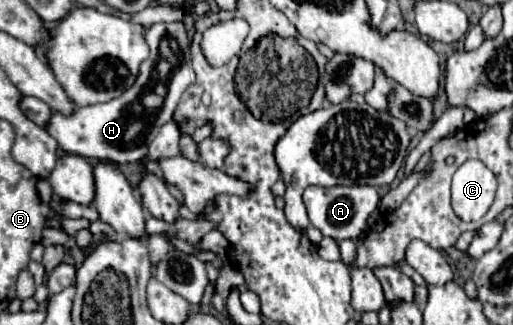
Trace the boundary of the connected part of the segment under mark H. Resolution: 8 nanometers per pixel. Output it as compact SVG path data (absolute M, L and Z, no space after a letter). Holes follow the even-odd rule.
M180 21L156 23L148 27L146 41L150 45L150 57L142 63L136 83L122 93L122 97L108 103L78 107L72 115L64 117L54 113L46 131L58 141L60 149L86 159L128 163L144 161L148 155L148 143L158 135L158 129L172 121L172 113L182 93L192 85L194 71L190 61L190 39ZM170 41L170 49L162 51L160 43Z

